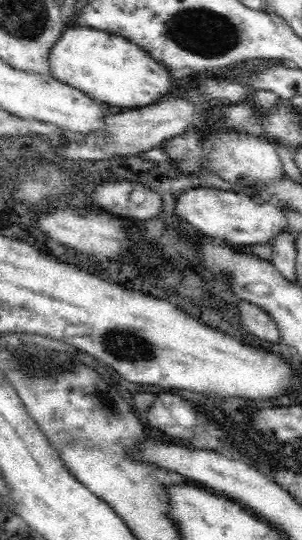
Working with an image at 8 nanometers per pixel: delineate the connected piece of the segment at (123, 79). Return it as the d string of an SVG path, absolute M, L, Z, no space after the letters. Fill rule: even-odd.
M82 26L66 27L48 49L50 77L70 84L92 99L118 105L124 110L144 107L166 93L175 91L168 70L153 60L148 52L128 40L97 29Z

